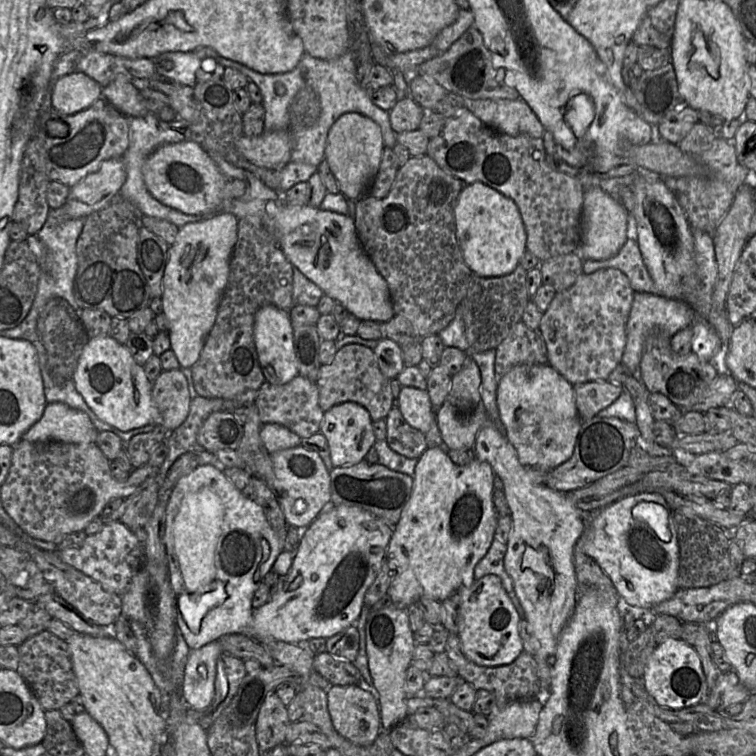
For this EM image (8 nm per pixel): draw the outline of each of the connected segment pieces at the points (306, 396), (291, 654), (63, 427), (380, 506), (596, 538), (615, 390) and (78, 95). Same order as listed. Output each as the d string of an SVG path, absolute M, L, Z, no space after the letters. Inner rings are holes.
M299 374L284 385L273 385L265 381L257 393L254 405L263 424L278 424L300 438L307 438L320 432L324 412L319 406L318 385Z
M197 466L190 474L182 477L172 490L166 516L164 543L167 555L167 574L177 600L176 624L190 650L199 649L210 642L228 634L244 634L263 644L275 660L300 676L308 676L314 670L314 655L305 645L285 643L276 640L256 638L251 632L254 616L252 598L279 554L285 550L285 542L278 537L267 521L262 508L247 498L241 491L215 467ZM206 489L213 491L220 499L224 509L221 534L215 551L215 578L197 593L190 594L184 587L178 560L173 546L173 522L179 512L182 500L189 494Z
M48 403L43 416L21 440L29 442L62 442L70 444L96 443L98 430L81 410L64 403Z
M364 459L355 465L335 467L330 471L330 502L334 506L360 508L393 527L410 498L412 486L411 476L390 470L379 463L371 464Z
M642 492L624 497L601 509L586 529L583 550L599 565L619 596L630 606L649 609L671 598L678 590L679 547L673 510L658 493Z
M608 381L576 384L573 389L578 416L582 422L610 406L624 391L623 385L613 385Z
M82 72L61 77L55 84L52 107L59 114L75 114L102 98L102 86Z

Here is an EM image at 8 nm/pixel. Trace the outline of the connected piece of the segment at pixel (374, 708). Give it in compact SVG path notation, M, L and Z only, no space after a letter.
M359 685L329 686L327 706L335 730L355 745L369 746L381 732L379 705Z

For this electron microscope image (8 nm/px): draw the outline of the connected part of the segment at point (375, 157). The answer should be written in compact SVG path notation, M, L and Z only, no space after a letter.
M348 112L332 125L327 138L325 158L345 197L357 201L367 195L379 171L383 148L381 129L367 116Z

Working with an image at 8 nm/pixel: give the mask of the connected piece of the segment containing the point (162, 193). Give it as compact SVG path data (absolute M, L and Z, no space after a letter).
M192 140L160 146L145 161L142 174L154 198L185 214L215 216L218 213L232 213L235 202L240 200L223 198L228 179L207 152Z

